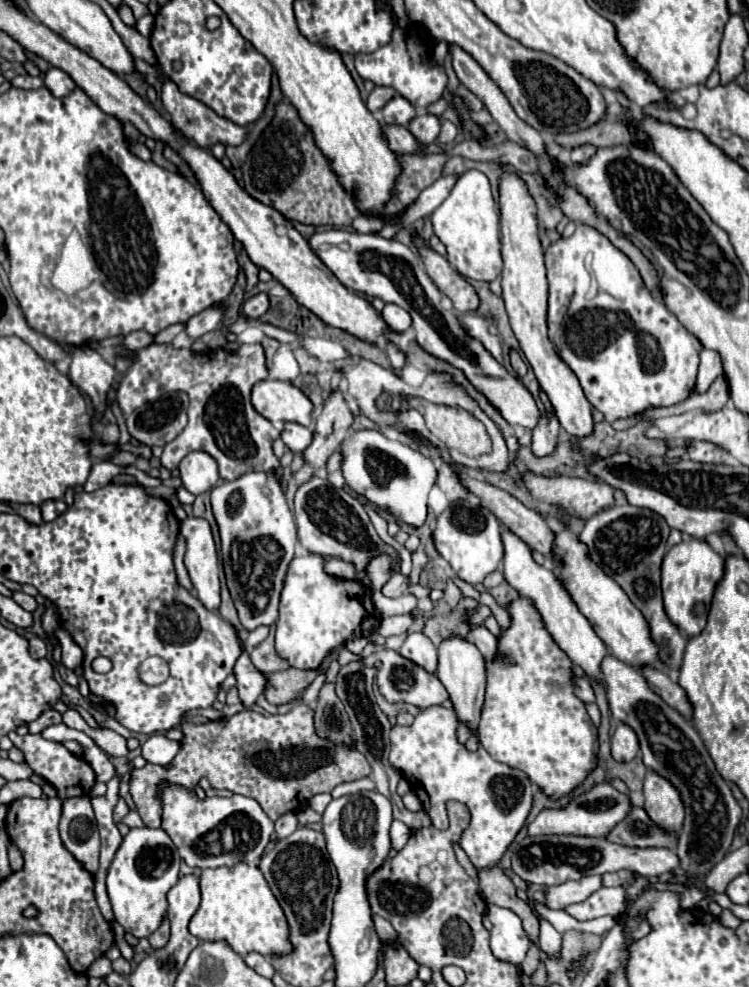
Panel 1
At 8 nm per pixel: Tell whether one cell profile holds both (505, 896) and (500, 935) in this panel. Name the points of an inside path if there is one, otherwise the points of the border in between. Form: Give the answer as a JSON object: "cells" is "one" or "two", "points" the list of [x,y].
{"cells":"two","points":[[487,905],[493,904],[497,905],[497,907],[504,907],[514,911],[521,918],[523,929],[527,932],[530,940],[534,942]]}

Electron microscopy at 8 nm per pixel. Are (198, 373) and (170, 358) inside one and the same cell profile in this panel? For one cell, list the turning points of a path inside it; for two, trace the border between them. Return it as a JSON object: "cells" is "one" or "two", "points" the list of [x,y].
{"cells":"one","points":[[187,358]]}

